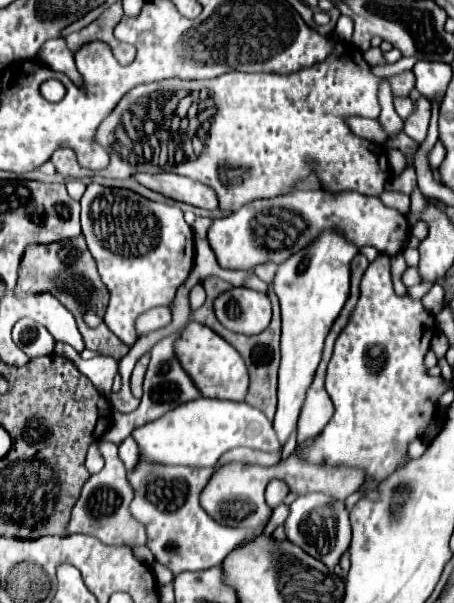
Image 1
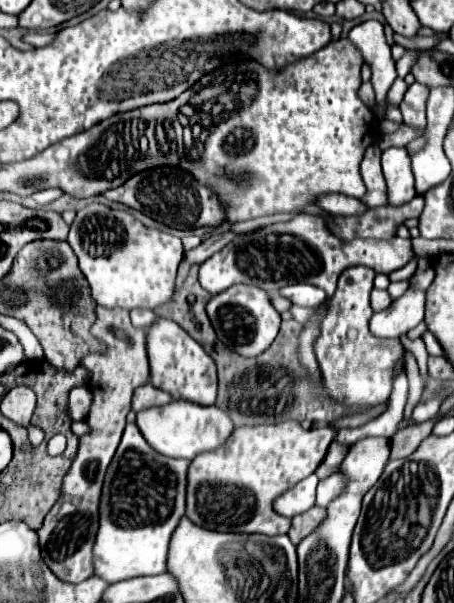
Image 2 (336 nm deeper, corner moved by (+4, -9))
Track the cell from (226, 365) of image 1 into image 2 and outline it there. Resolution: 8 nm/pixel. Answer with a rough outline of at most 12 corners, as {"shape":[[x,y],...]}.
{"shape":[[158,317],[146,337],[150,383],[212,405],[212,357],[178,323]]}

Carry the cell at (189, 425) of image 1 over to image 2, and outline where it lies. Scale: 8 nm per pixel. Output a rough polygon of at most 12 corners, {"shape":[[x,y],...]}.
{"shape":[[170,401],[136,413],[152,449],[194,459],[234,429],[216,405]]}

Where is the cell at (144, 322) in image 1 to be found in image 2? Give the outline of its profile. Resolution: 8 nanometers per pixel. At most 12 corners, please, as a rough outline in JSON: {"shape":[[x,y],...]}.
{"shape":[[132,309],[136,327],[150,327],[156,315],[150,309]]}

